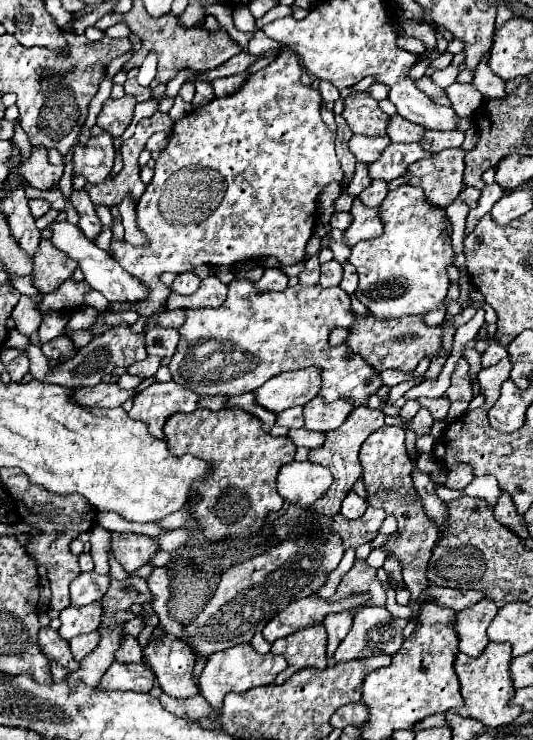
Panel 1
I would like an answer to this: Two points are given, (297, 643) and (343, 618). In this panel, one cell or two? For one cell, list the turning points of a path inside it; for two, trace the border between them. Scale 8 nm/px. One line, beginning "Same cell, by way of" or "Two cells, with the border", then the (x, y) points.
Two cells, with the border (323, 624), (323, 627), (325, 627), (325, 631), (327, 632), (326, 654), (328, 666)

